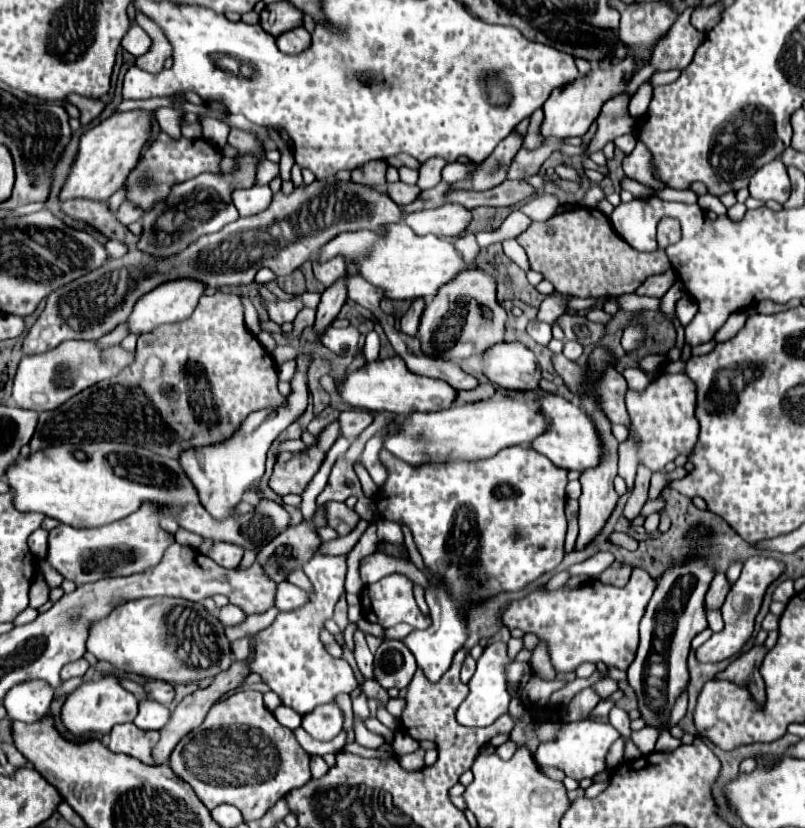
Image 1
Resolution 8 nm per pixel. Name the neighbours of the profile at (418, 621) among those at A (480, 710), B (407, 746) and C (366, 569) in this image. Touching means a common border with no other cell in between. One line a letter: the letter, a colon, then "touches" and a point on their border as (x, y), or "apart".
A: apart
B: apart
C: touches (390, 574)

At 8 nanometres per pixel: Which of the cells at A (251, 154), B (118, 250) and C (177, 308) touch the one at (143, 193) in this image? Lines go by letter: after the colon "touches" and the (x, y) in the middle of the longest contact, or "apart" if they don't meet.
A: touches (181, 183)
B: apart
C: apart

